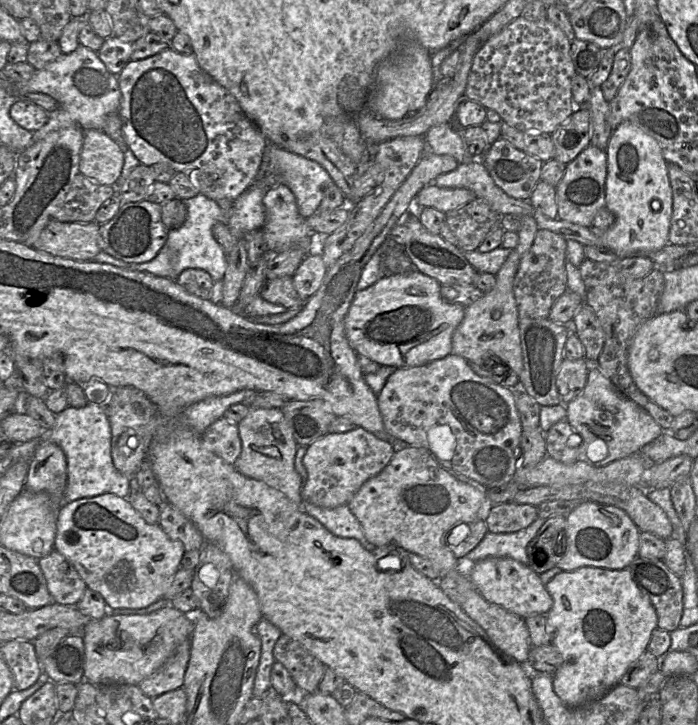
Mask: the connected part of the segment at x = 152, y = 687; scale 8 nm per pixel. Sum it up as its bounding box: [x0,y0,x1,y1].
[138,639,191,699]

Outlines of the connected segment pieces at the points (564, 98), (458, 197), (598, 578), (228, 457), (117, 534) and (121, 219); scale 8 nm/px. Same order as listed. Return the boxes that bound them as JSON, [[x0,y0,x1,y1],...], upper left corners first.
[[465,16,576,134],[414,184,476,213],[546,566,658,709],[201,417,241,466],[54,494,186,609],[100,200,168,263]]

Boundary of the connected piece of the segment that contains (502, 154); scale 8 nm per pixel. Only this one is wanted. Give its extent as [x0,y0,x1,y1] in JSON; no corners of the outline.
[483,137,543,200]

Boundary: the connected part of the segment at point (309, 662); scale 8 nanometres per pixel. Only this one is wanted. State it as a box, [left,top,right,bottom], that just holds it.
[273,634,326,691]

